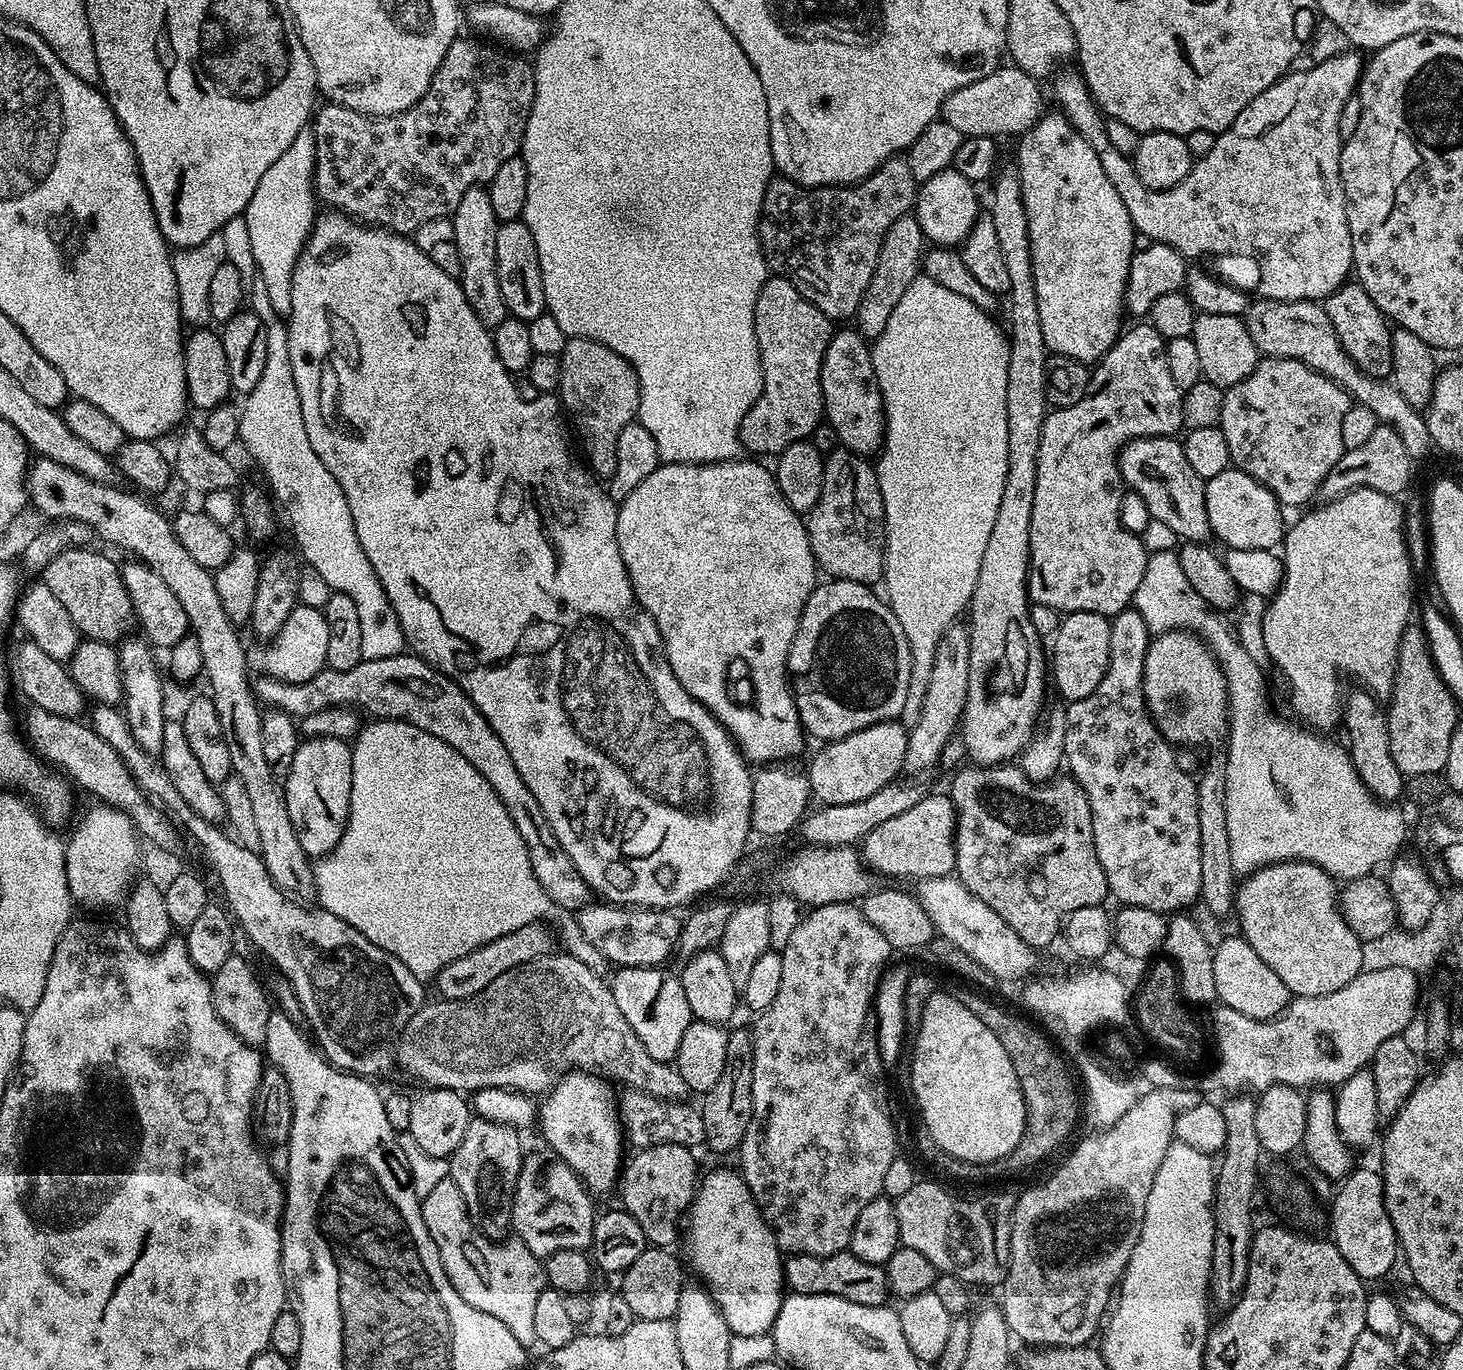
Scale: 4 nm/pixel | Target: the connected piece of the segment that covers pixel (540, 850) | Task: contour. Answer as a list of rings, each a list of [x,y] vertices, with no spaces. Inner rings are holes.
[[[401,654],[390,658],[363,659],[358,666],[345,672],[325,667],[323,672],[314,674],[314,678],[310,678],[310,682],[287,684],[265,675],[261,675],[259,679],[260,681],[258,679],[255,681],[254,691],[256,699],[260,701],[261,705],[267,706],[269,709],[280,709],[293,718],[303,718],[327,708],[347,706],[364,714],[369,712],[372,715],[369,717],[376,720],[404,720],[407,724],[418,726],[418,730],[426,730],[430,734],[434,734],[434,738],[442,738],[442,742],[446,742],[446,746],[454,746],[454,750],[458,750],[458,754],[462,754],[466,758],[466,762],[470,762],[474,766],[474,770],[478,770],[478,774],[482,774],[486,778],[486,782],[490,782],[494,794],[498,794],[506,814],[514,822],[522,842],[526,842],[526,854],[530,854],[530,870],[534,870],[534,878],[538,878],[538,886],[542,886],[542,890],[546,890],[553,905],[560,910],[579,910],[593,903],[592,889],[588,887],[582,874],[578,874],[574,862],[570,862],[570,854],[566,854],[566,850],[562,850],[558,837],[554,835],[554,829],[550,827],[550,822],[546,822],[546,814],[542,814],[542,806],[538,806],[538,798],[534,798],[534,794],[530,794],[530,786],[526,786],[526,782],[522,782],[522,774],[518,774],[518,766],[514,766],[510,754],[506,751],[506,746],[502,746],[502,738],[498,738],[498,734],[494,734],[490,722],[486,722],[486,718],[482,718],[478,706],[474,706],[472,699],[449,676],[444,676],[437,668],[431,668],[427,662],[415,654]]]

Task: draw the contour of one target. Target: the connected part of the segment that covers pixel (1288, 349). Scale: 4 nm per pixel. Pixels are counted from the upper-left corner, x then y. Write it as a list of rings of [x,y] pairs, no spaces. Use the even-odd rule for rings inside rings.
[[[1256,298],[1253,304],[1251,301],[1247,305],[1246,323],[1250,338],[1254,338],[1257,353],[1264,356],[1297,360],[1306,366],[1310,366],[1314,371],[1321,372],[1323,376],[1330,378],[1338,386],[1345,388],[1355,403],[1366,406],[1366,410],[1370,410],[1376,415],[1377,421],[1381,425],[1393,428],[1396,431],[1398,438],[1402,438],[1402,446],[1406,446],[1406,450],[1413,458],[1420,458],[1420,456],[1426,455],[1428,451],[1433,451],[1434,445],[1430,438],[1427,419],[1417,409],[1412,408],[1410,402],[1406,402],[1406,398],[1402,398],[1402,394],[1398,394],[1398,390],[1387,379],[1378,376],[1367,376],[1349,358],[1346,350],[1342,350],[1342,346],[1338,342],[1338,336],[1334,334],[1334,326],[1330,326],[1330,318],[1326,318],[1323,303],[1315,300],[1265,300]]]

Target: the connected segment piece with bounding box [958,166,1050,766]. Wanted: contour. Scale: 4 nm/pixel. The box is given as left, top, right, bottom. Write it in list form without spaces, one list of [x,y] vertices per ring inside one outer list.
[[[1008,166],[995,173],[992,184],[990,215],[998,234],[998,247],[1006,261],[1010,278],[1008,300],[1008,369],[1006,370],[1006,486],[1002,486],[1002,503],[998,505],[998,518],[990,529],[990,539],[982,553],[982,567],[978,569],[978,582],[974,586],[972,603],[966,609],[966,627],[970,638],[970,674],[966,686],[966,700],[958,732],[964,741],[967,759],[976,766],[1000,766],[1019,757],[1033,732],[1037,731],[1045,711],[1044,680],[1046,684],[1046,648],[1034,630],[1028,613],[1028,559],[1030,558],[1030,514],[1034,506],[1034,486],[1038,486],[1038,446],[1042,442],[1042,426],[1046,415],[1046,366],[1050,355],[1042,338],[1042,322],[1038,319],[1038,296],[1034,294],[1034,270],[1030,254],[1030,230],[1026,222],[1026,206],[1022,202],[1020,176],[1015,167]]]

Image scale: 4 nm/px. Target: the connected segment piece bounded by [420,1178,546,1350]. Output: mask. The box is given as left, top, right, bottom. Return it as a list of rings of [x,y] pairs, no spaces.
[[[450,1178],[435,1181],[425,1192],[428,1193],[423,1193],[420,1213],[426,1222],[426,1230],[430,1230],[430,1238],[434,1238],[434,1246],[438,1246],[440,1261],[454,1290],[458,1290],[460,1297],[470,1306],[474,1306],[474,1310],[494,1314],[494,1318],[498,1318],[498,1322],[502,1322],[502,1326],[506,1326],[506,1330],[510,1330],[510,1334],[518,1338],[518,1342],[525,1350],[531,1349],[531,1344],[537,1343],[534,1330],[534,1306],[537,1305],[540,1292],[546,1288],[541,1257],[530,1254],[530,1250],[524,1247],[524,1243],[518,1238],[509,1239],[508,1248],[500,1248],[504,1246],[498,1246],[497,1241],[483,1236],[468,1217],[466,1202],[458,1186]]]

